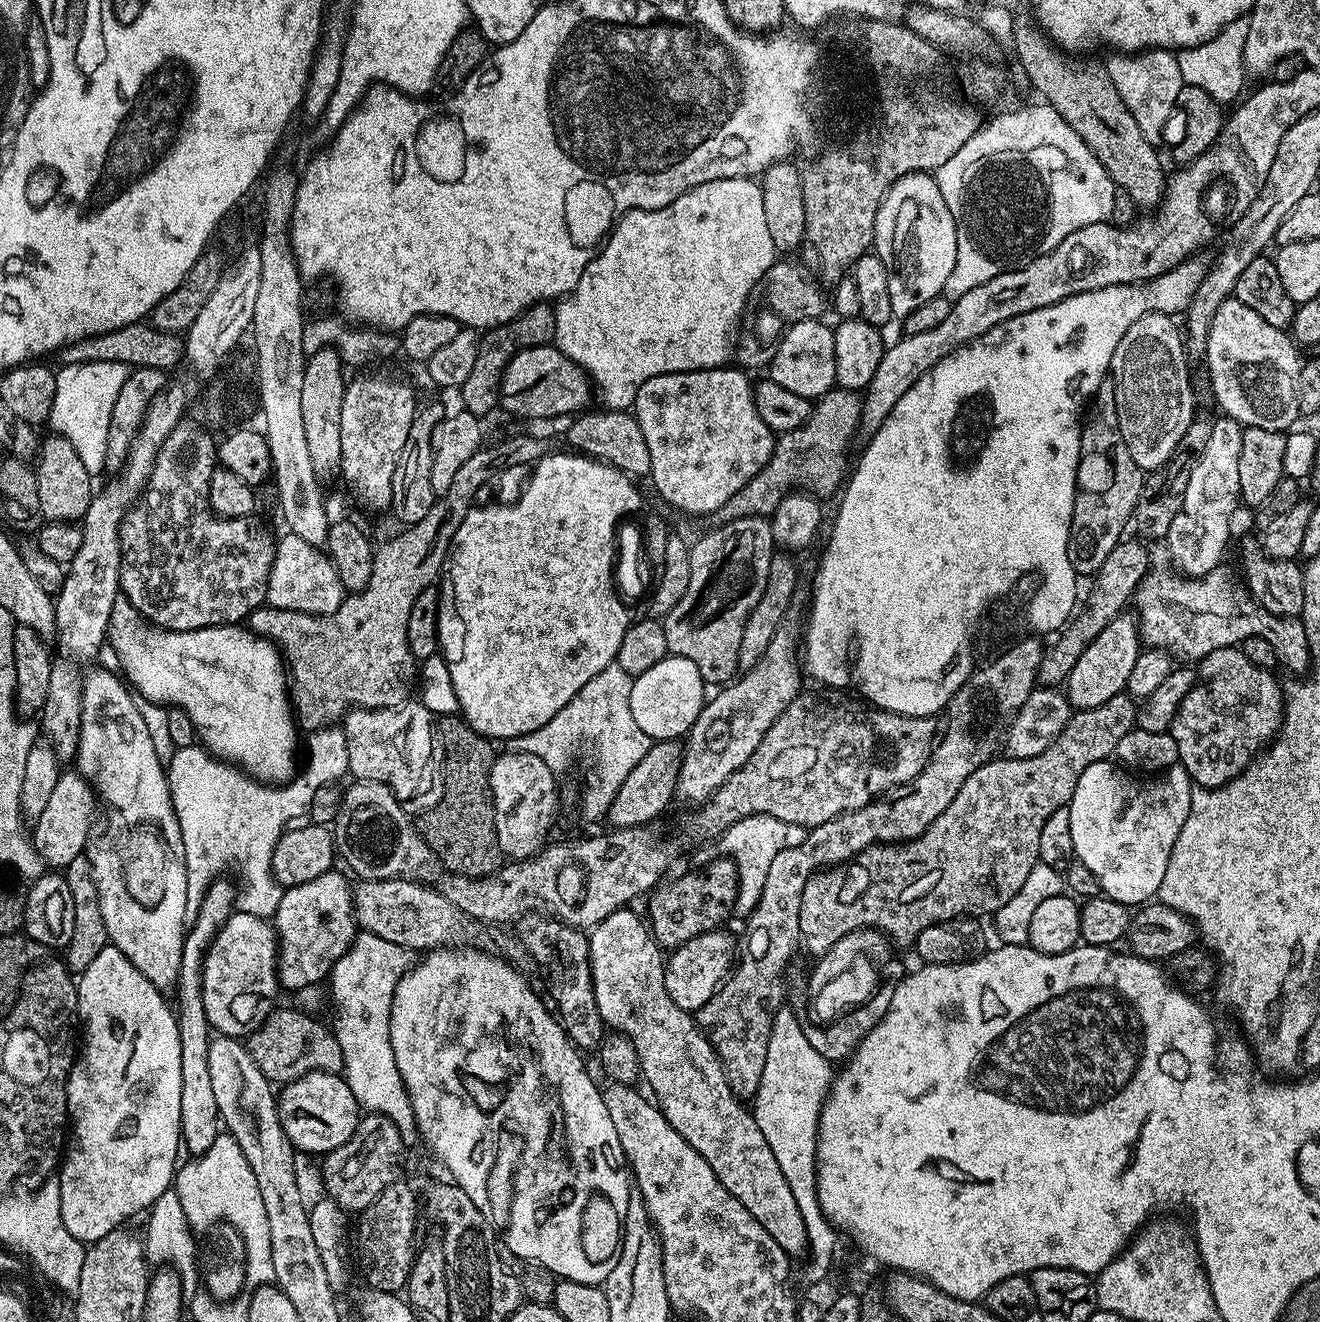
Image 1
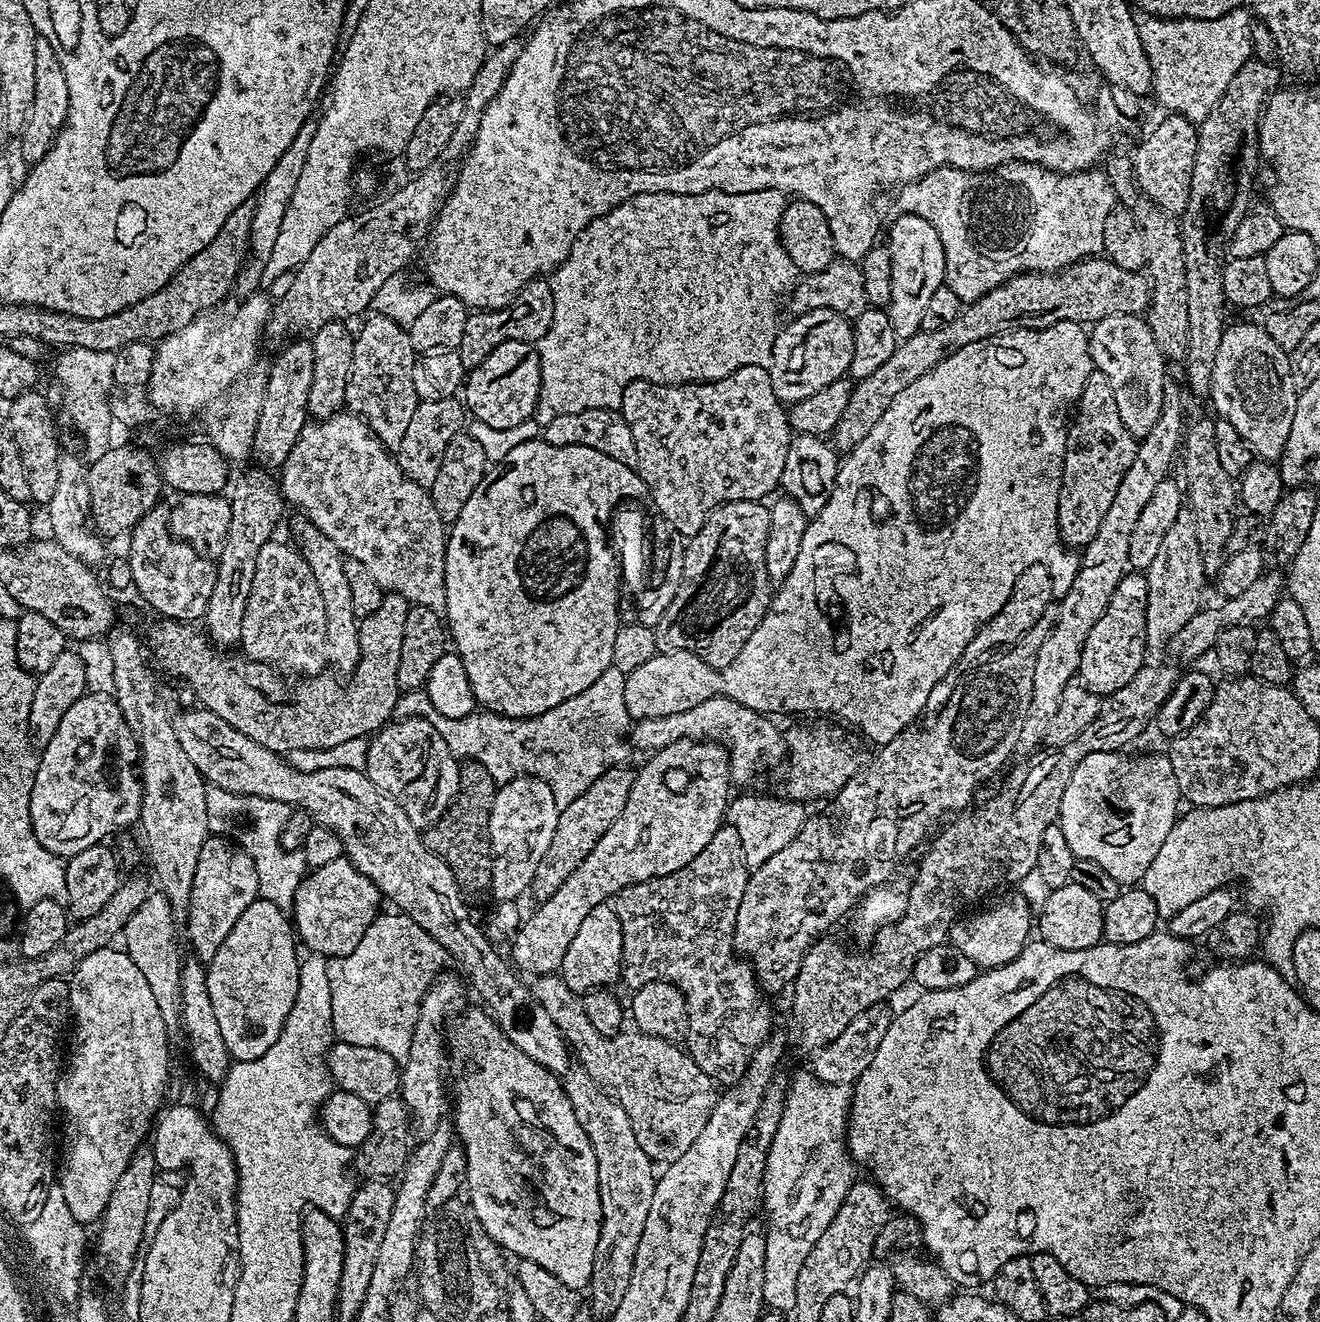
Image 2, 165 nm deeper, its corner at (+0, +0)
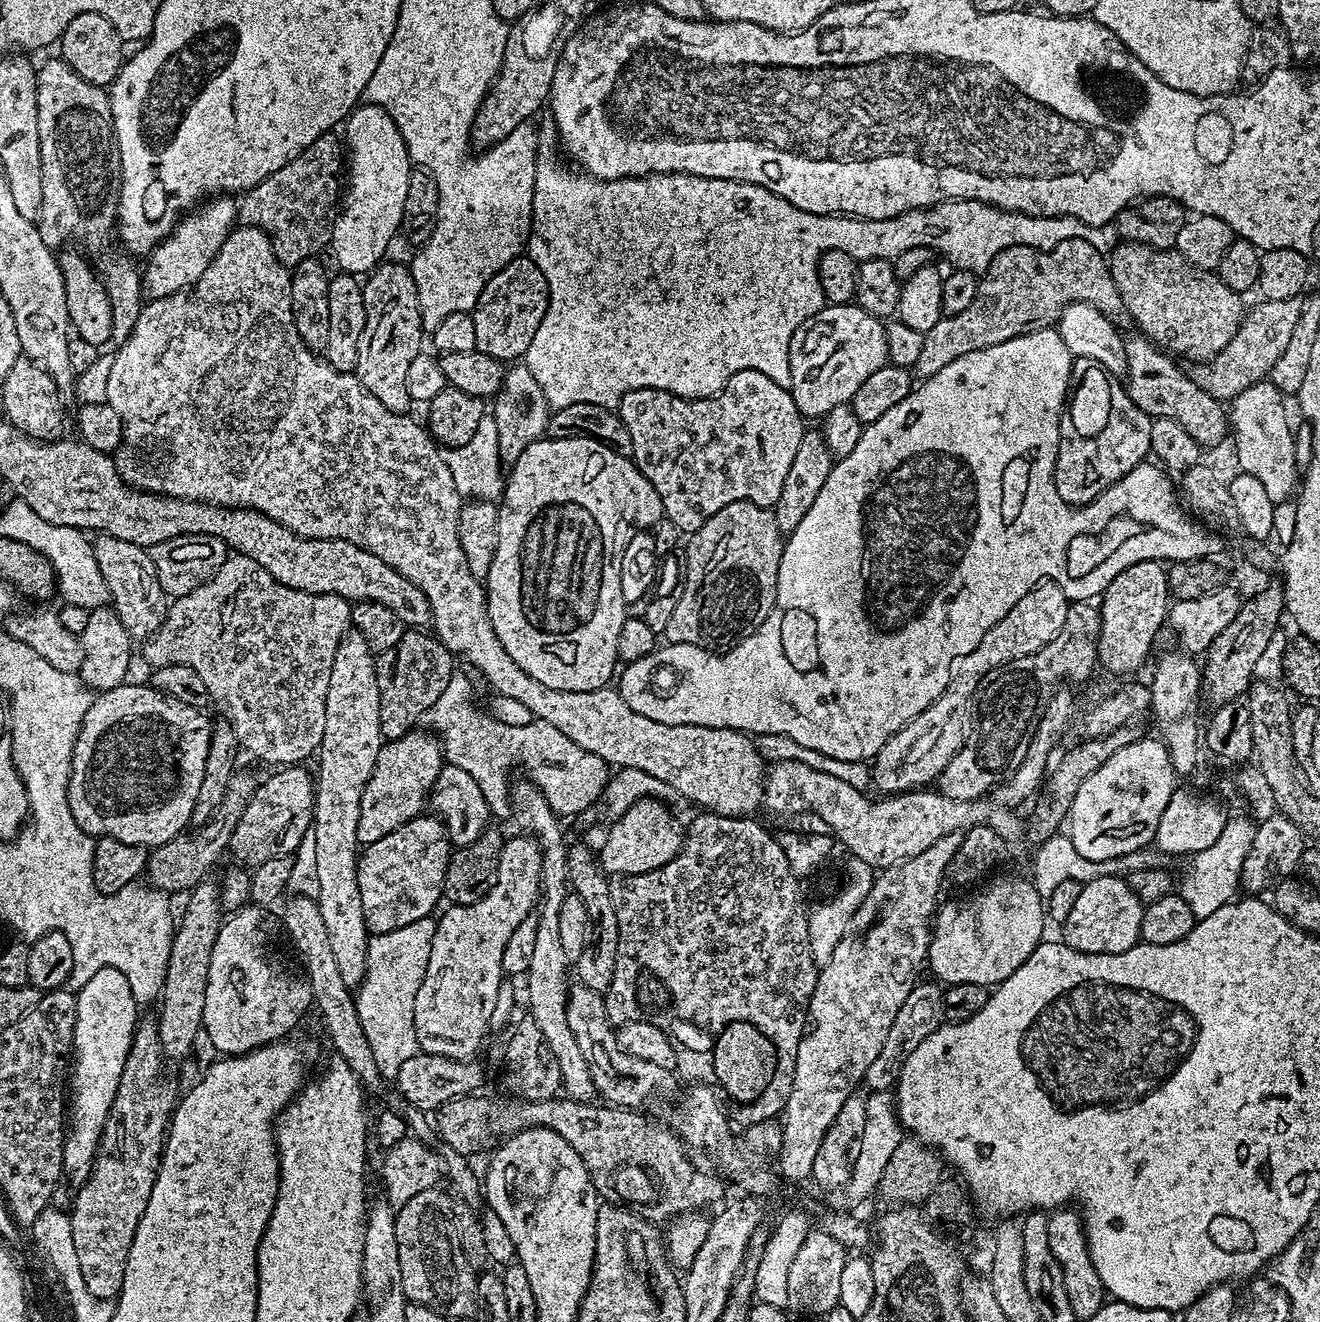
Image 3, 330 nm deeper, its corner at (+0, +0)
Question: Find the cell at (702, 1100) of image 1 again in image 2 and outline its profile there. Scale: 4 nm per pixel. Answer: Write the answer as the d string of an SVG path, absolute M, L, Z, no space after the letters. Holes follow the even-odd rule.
M611 903L599 904L586 914L582 926L578 926L578 934L574 934L574 942L570 942L570 950L566 950L566 958L562 958L559 975L562 976L570 990L583 994L589 990L604 990L622 976L622 922L618 918L615 907Z

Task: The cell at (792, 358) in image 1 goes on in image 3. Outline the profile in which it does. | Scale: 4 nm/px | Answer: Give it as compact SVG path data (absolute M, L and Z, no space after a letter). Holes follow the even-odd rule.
M855 302L829 303L807 327L792 335L788 361L794 406L805 418L823 418L834 406L848 404L862 382L889 361L885 327Z

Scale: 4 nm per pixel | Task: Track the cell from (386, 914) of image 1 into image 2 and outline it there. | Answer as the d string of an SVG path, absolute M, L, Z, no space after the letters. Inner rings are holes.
M557 973L537 977L531 983L531 989L538 1002L546 1009L546 1014L558 1026L569 1043L578 1064L582 1064L583 1073L596 1084L597 1089L611 1096L629 1116L637 1135L638 1146L653 1162L667 1166L686 1154L686 1150L697 1141L703 1127L706 1126L718 1097L718 1084L694 1062L679 1043L664 1040L660 1036L651 1036L639 1030L625 1030L619 1036L606 1036L598 1032L586 1015L584 1001L579 993L568 987L564 978Z

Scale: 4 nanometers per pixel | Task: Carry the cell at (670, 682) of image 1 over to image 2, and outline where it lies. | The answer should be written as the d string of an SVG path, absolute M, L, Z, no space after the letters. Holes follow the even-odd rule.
M1059 321L1057 324L1046 326L1042 329L1018 328L1009 332L998 333L997 336L982 338L981 341L973 342L964 349L950 354L944 361L938 362L930 372L918 378L916 382L912 382L910 386L906 387L906 390L902 390L902 392L894 398L892 403L890 403L889 409L886 410L885 414L875 423L870 434L864 438L862 442L858 443L855 449L843 457L840 465L840 473L836 479L836 485L830 494L830 502L826 502L826 506L822 506L822 510L818 515L809 519L806 534L802 534L802 547L798 553L798 559L794 561L794 570L790 570L790 578L786 578L784 583L775 589L774 616L776 612L776 620L780 623L780 644L756 644L757 642L750 642L746 646L742 646L738 658L734 658L734 662L730 666L720 671L706 666L706 662L702 662L697 656L686 658L683 652L670 652L667 653L667 655L658 654L654 658L650 658L650 662L645 662L642 666L638 666L638 670L634 670L625 675L626 710L628 711L629 717L631 717L633 721L638 721L653 720L656 716L682 714L682 710L690 710L694 706L698 706L698 702L706 702L715 696L728 696L750 710L765 714L773 714L772 712L825 712L825 714L828 715L825 717L835 718L837 721L845 720L845 722L840 721L845 725L853 724L862 735L869 736L869 738L876 743L876 746L888 744L895 736L900 735L901 732L905 731L905 729L911 725L908 723L910 723L916 715L921 715L921 713L925 711L924 708L927 698L932 689L938 686L940 680L943 679L945 675L955 669L955 664L959 665L961 663L961 656L966 650L967 644L971 642L971 639L974 638L979 629L1000 613L1001 608L1009 598L1010 586L1015 582L1015 579L1018 578L1020 572L1035 563L1041 563L1042 566L1049 568L1049 572L1053 576L1054 597L1060 598L1072 588L1075 574L1080 568L1080 560L1078 559L1077 553L1065 547L1060 538L1060 527L1058 526L1058 498L1060 497L1060 489L1054 483L1054 476L1052 480L1051 436L1052 432L1063 433L1065 431L1066 421L1070 416L1070 409L1079 401L1082 390L1086 386L1086 382L1090 378L1092 371L1094 371L1094 365L1092 362L1089 333L1086 331L1083 323L1076 323L1074 321Z

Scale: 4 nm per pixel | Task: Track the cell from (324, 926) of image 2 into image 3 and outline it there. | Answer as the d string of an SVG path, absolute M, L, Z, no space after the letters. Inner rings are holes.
M421 814L402 825L404 832L412 832L412 828L416 828L416 832L424 832L424 888L420 888L420 884L408 884L408 888L404 888L404 884L400 884L400 880L392 876L392 860L388 860L388 848L384 848L384 844L374 842L359 853L356 878L362 900L364 925L369 933L398 930L402 926L410 926L410 922L432 916L437 911L436 903L440 896L442 900L444 892L444 871L448 868L450 841L439 819L427 815Z

